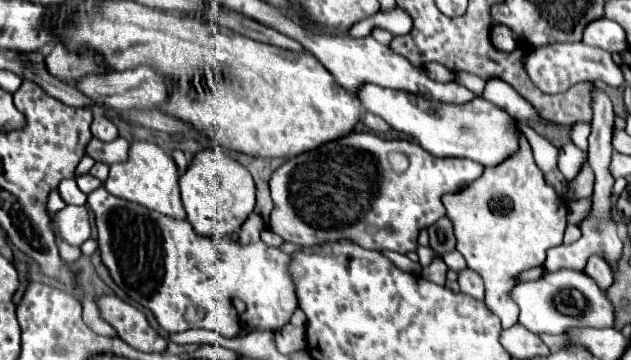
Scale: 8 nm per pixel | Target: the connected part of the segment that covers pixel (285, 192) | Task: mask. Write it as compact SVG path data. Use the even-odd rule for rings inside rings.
M353 132L339 142L329 142L327 146L301 154L299 158L289 158L273 172L269 182L273 198L269 228L277 232L283 240L299 246L315 246L319 242L351 238L363 248L407 254L417 250L419 230L435 224L439 218L445 216L441 196L463 190L463 186L469 186L481 174L483 166L479 166L477 162L465 158L435 158L411 140L383 140L369 132ZM395 152L403 154L409 160L409 166L401 174L387 168L387 158Z

